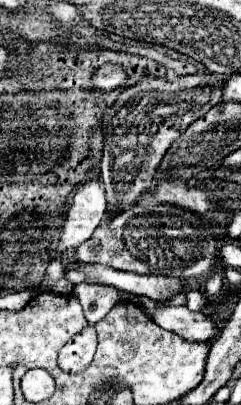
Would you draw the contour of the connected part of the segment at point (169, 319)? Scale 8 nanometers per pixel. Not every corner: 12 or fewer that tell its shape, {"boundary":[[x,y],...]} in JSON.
{"boundary":[[147,297],[132,301],[188,341],[210,341],[220,333],[204,313],[162,307]]}

